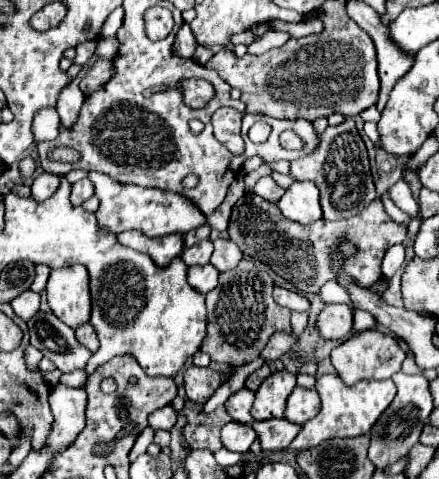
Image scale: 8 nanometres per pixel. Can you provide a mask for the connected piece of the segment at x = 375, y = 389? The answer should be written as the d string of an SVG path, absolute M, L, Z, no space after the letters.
M325 374L317 380L317 392L321 396L321 412L303 424L299 436L289 444L285 454L297 454L301 450L309 450L311 446L319 446L331 438L355 438L361 434L369 434L377 418L387 410L387 406L395 398L395 384L393 380L361 380L355 386L347 386L339 376Z

